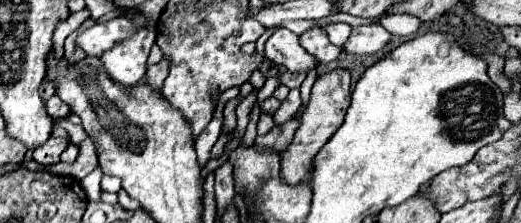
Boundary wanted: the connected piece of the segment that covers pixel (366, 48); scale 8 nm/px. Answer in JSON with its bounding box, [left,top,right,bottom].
[343,24,393,54]

